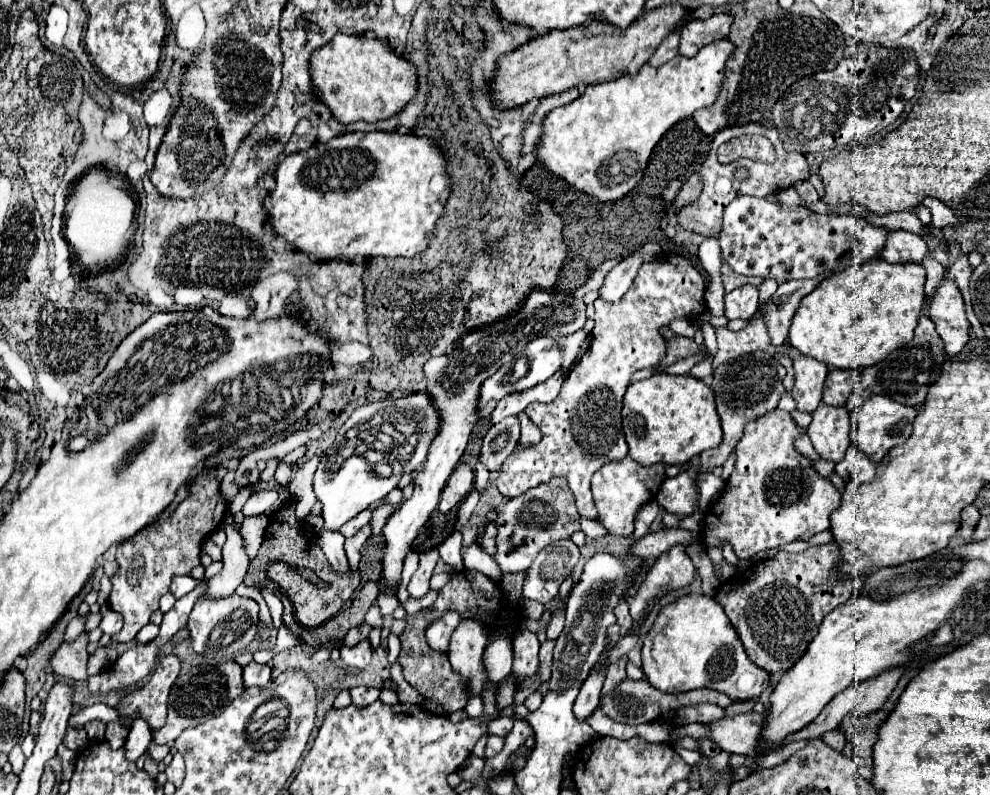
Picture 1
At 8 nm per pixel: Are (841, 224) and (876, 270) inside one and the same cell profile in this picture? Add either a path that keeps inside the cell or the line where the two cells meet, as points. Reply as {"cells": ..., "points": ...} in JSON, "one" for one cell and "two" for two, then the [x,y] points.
{"cells":"two","points":[[833,272],[843,270],[843,268],[847,266],[857,265],[858,263],[870,262],[871,260],[873,260],[873,258],[876,258]]}

